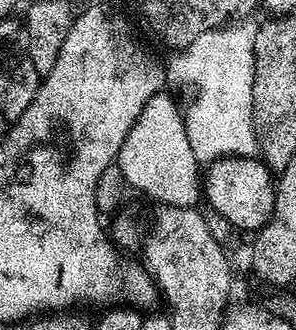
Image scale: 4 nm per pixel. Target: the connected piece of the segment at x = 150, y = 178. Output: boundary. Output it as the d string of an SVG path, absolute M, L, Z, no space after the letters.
M159 92L146 103L122 143L115 164L123 172L126 184L132 190L137 189L157 201L156 204L196 208L201 201L201 165L190 148L182 108L166 92Z

